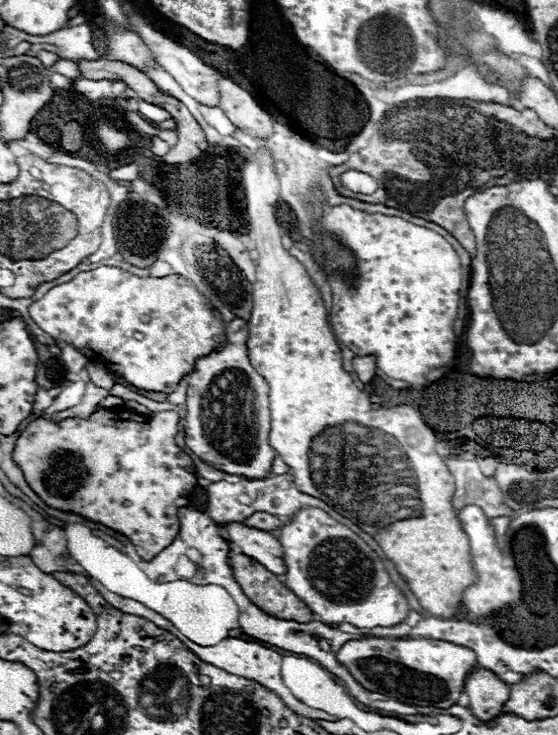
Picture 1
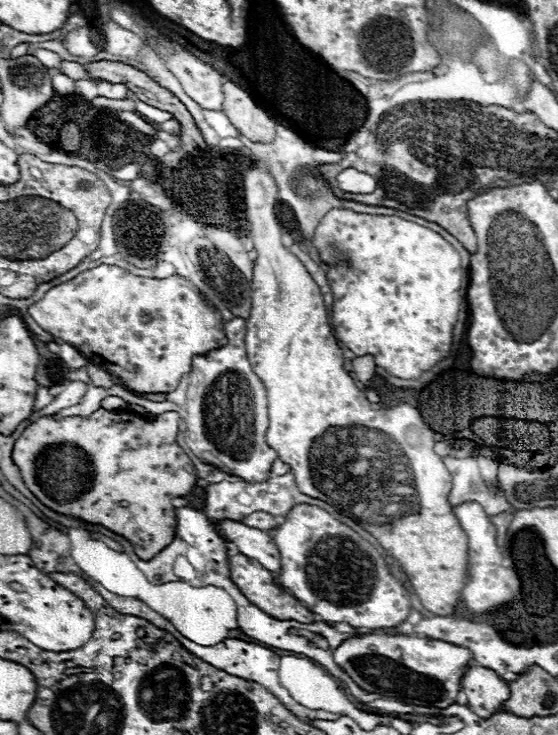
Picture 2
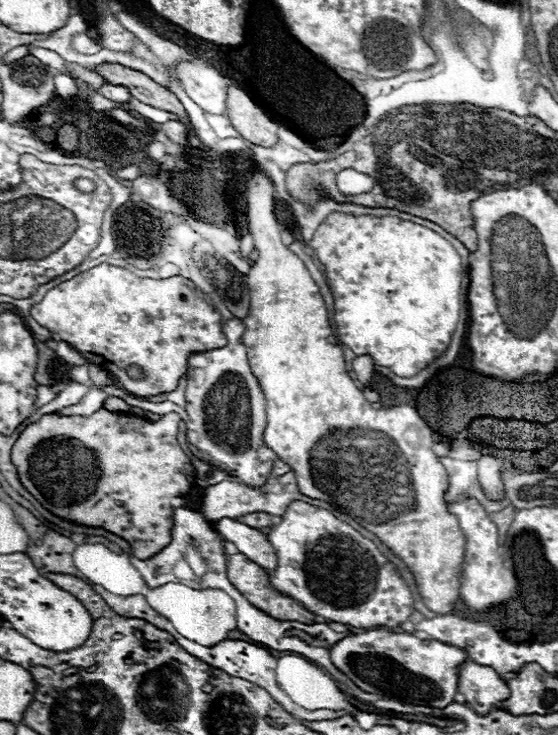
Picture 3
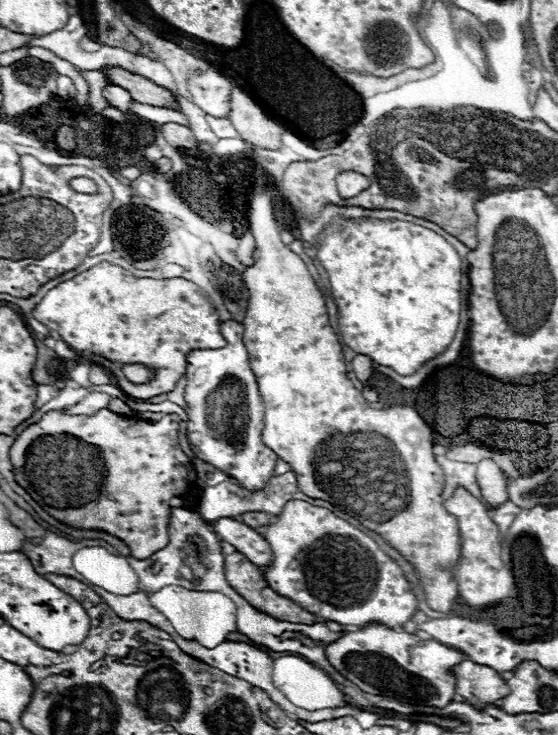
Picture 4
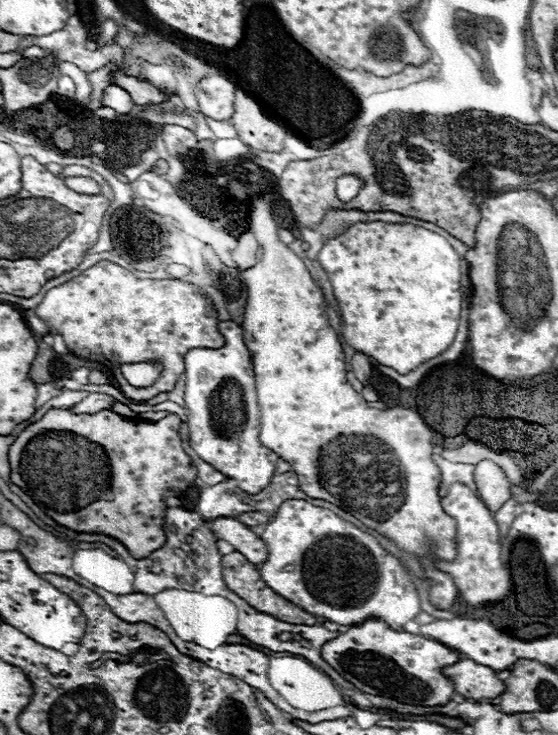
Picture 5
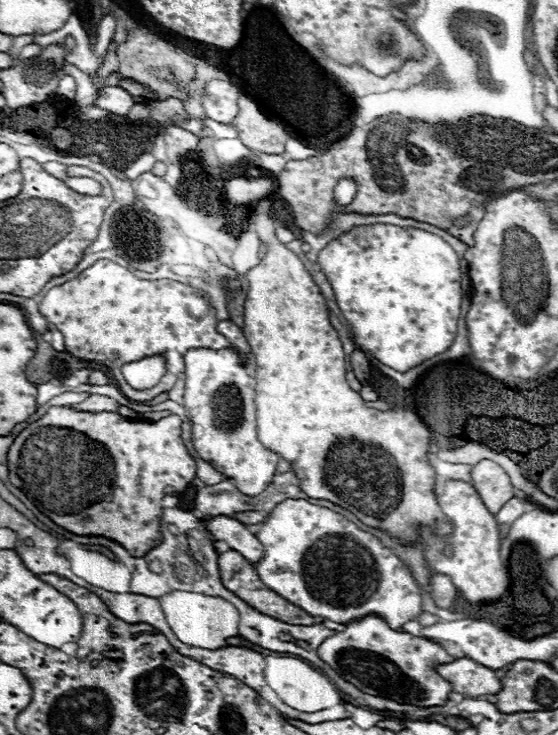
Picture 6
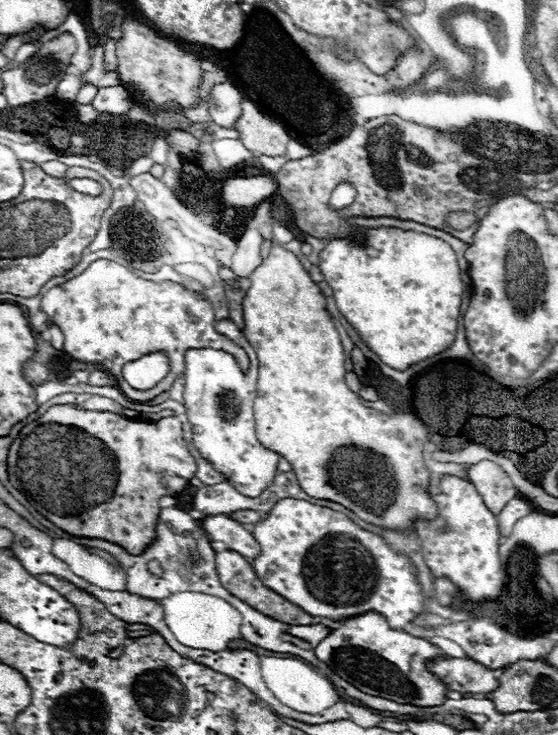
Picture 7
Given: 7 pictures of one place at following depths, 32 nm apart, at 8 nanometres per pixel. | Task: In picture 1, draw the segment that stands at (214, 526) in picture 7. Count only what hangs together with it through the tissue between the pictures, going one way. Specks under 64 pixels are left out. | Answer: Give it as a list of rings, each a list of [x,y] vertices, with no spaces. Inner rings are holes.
[[[242,522],[222,524],[222,528],[228,532],[228,540],[236,542],[242,554],[250,556],[252,560],[260,562],[266,570],[274,574],[284,574],[284,562],[282,562],[282,550],[276,538],[270,532],[248,528]]]

